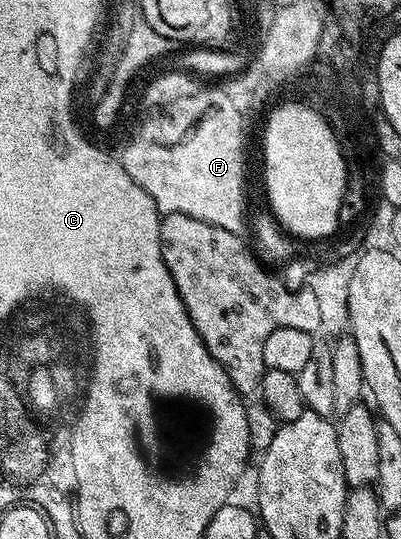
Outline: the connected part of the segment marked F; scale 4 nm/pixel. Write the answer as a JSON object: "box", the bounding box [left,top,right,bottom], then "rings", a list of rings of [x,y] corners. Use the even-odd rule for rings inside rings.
{"box":[122,70,246,230],"rings":[[[168,70],[166,72],[165,76],[158,77],[154,82],[152,80],[144,91],[142,99],[144,109],[141,110],[140,108],[138,112],[138,115],[140,114],[140,125],[137,126],[132,141],[125,146],[124,156],[122,155],[122,163],[126,174],[130,174],[130,178],[134,178],[134,182],[138,186],[142,186],[142,190],[146,190],[146,194],[150,194],[150,198],[156,203],[157,212],[161,214],[170,212],[186,214],[190,218],[198,218],[202,222],[222,226],[222,230],[240,228],[240,219],[246,216],[246,209],[244,209],[244,122],[246,122],[246,116],[238,112],[237,107],[234,106],[223,87],[215,88],[212,85],[215,83],[205,82],[203,79],[185,71]]]}

